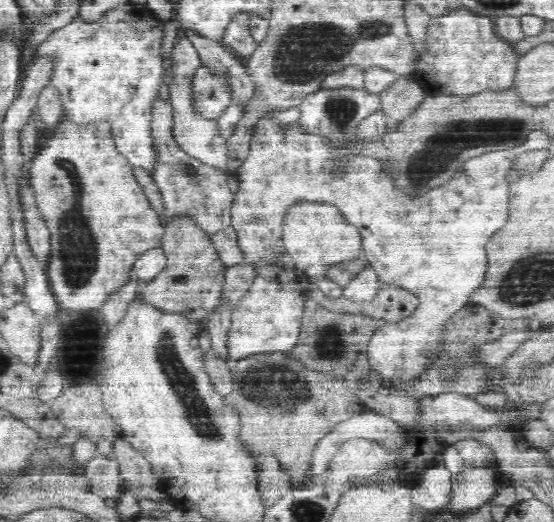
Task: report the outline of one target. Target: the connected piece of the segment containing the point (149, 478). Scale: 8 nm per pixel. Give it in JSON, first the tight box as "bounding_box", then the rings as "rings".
{"bounding_box":[113,438,159,488],"rings":[[[119,438],[113,442],[115,454],[121,464],[121,478],[127,480],[129,486],[151,486],[155,488],[159,484],[157,476],[151,472],[150,463],[125,440]]]}

